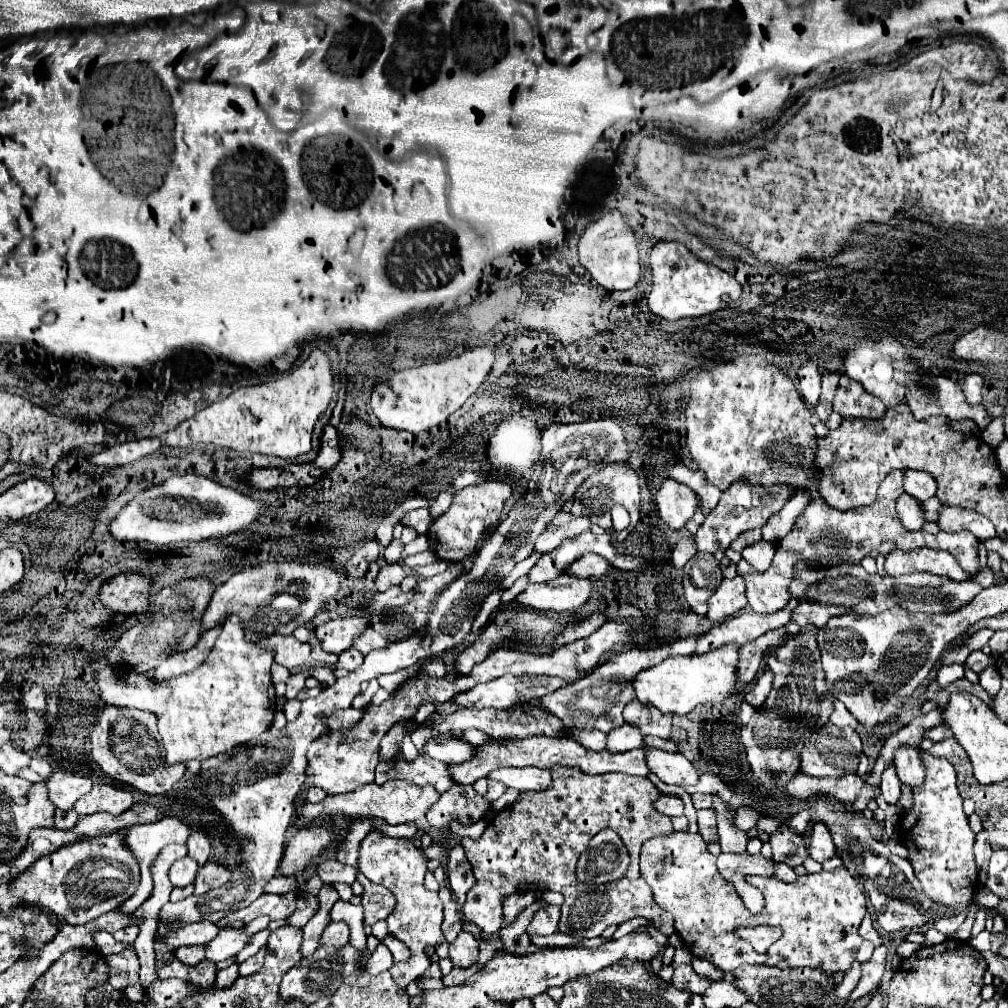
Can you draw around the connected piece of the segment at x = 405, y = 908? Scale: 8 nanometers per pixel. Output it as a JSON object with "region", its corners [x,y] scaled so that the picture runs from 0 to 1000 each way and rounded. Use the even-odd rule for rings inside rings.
{"region":[[[368,823],[356,841],[356,863],[370,875],[386,881],[392,891],[394,899],[390,907],[384,911],[388,929],[402,935],[408,942],[408,952],[402,956],[390,956],[388,966],[396,978],[404,978],[410,974],[416,966],[422,964],[426,958],[426,950],[422,948],[422,938],[436,938],[441,933],[441,927],[438,923],[439,917],[439,897],[434,889],[434,885],[426,885],[420,879],[420,869],[424,865],[424,853],[418,851],[416,843],[406,831],[386,831],[378,827],[376,823]]]}

